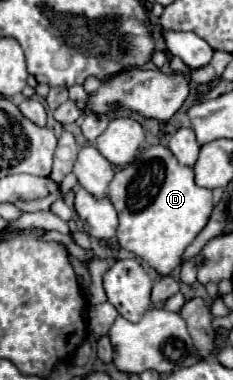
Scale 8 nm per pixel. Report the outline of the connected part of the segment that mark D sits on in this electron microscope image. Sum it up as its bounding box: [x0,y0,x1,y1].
[108,145,212,275]

